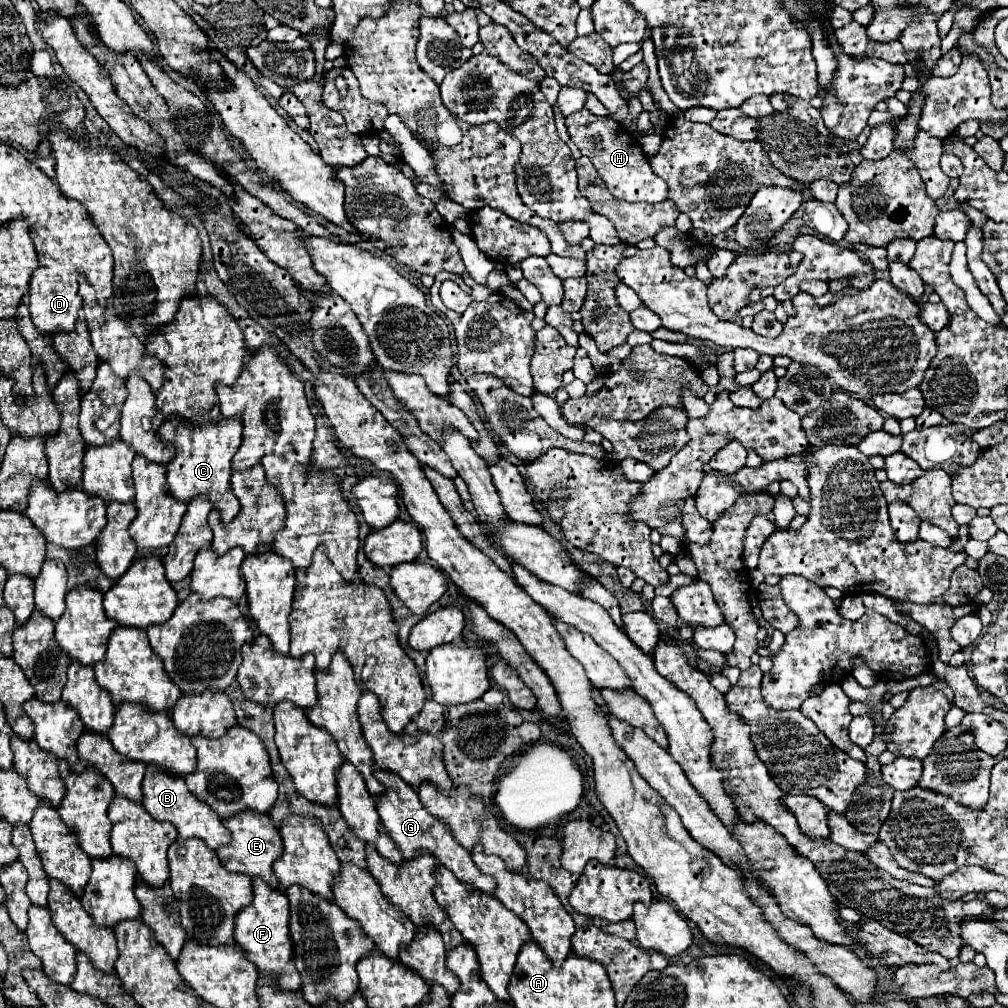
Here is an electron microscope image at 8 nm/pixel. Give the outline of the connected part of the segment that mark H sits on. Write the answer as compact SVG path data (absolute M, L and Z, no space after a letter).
M585 108L567 116L565 126L571 136L571 142L581 150L583 156L591 158L595 170L617 198L625 202L651 202L651 204L667 198L665 182L657 178L639 142L633 142L623 126L617 126L617 122L609 120L607 116L595 116Z

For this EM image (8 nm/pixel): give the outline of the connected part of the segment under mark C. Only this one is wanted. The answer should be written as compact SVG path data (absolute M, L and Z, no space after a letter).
M237 418L219 420L213 426L185 426L185 422L165 420L157 430L159 440L175 448L175 458L167 466L167 488L177 502L191 502L195 496L207 496L221 514L221 524L229 524L239 514L239 502L231 492L231 458L241 444L241 422Z

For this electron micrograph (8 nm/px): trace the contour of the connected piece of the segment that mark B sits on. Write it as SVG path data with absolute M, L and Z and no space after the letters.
M147 766L145 778L143 778L143 806L145 810L157 820L157 822L171 822L179 838L199 838L203 840L211 850L217 850L221 846L227 846L231 840L229 830L225 830L223 822L205 806L203 802L197 802L189 788L185 786L183 778L169 778L165 770L157 770L155 766Z

